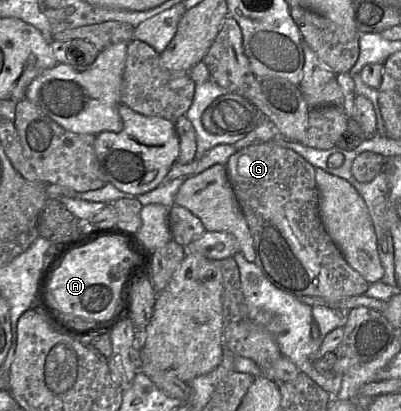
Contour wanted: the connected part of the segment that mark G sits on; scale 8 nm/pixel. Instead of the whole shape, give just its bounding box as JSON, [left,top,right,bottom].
[226,141,370,305]

